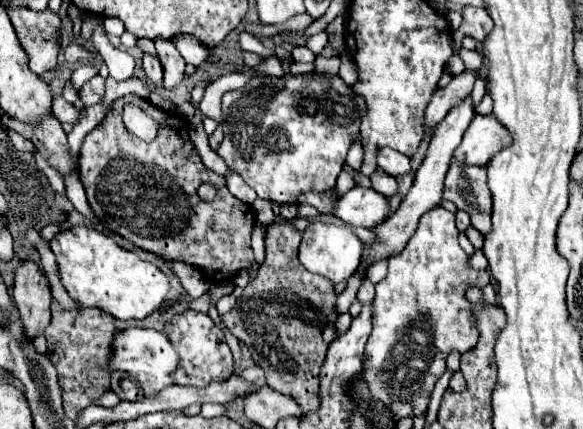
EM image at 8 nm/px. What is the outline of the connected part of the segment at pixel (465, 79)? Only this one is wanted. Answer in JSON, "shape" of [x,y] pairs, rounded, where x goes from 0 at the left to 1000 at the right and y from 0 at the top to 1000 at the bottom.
{"shape":[[[796,163],[792,172],[779,177],[779,186],[765,205],[751,205],[731,252],[731,298],[744,298],[779,247],[803,228],[816,182],[820,163]]]}

